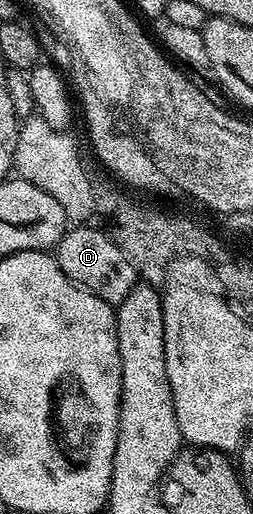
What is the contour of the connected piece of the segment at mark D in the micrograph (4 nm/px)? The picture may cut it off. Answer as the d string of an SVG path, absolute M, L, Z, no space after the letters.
M89 226L70 227L64 238L57 243L55 255L59 266L67 278L103 298L103 302L119 305L139 282L137 267L123 254L123 250L119 250L108 231L100 232L97 228L85 227Z

